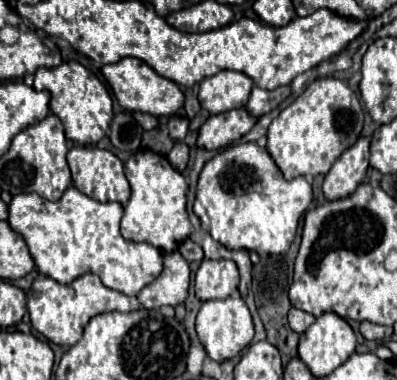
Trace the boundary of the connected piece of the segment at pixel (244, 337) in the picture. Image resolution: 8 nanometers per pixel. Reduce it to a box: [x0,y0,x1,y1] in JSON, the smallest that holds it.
[196,296,254,362]

